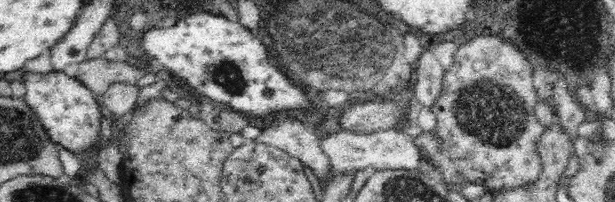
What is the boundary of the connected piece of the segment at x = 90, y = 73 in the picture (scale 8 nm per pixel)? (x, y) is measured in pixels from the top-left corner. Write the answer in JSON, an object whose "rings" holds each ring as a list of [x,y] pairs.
{"rings":[[[105,57],[87,58],[77,63],[75,76],[95,95],[103,93],[111,82],[137,83],[146,74],[141,68],[125,61],[111,61]]]}

